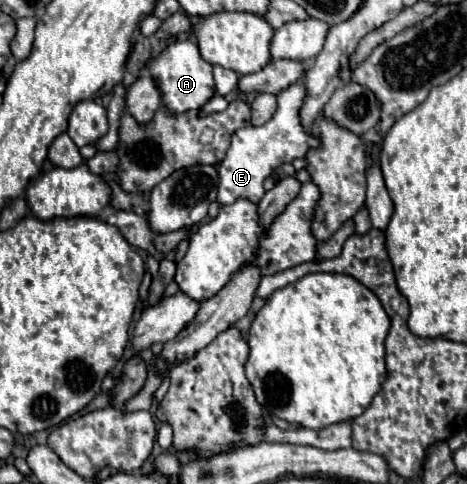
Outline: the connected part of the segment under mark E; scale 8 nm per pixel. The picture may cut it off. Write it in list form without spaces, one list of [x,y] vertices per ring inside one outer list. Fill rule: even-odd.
[[[296,82],[290,88],[278,92],[278,110],[264,126],[250,126],[234,132],[232,144],[226,152],[226,158],[222,160],[218,168],[218,204],[232,204],[238,198],[248,198],[252,202],[258,202],[264,196],[264,180],[272,174],[274,168],[292,162],[294,158],[306,156],[308,150],[320,148],[320,140],[306,134],[298,120],[298,108],[302,106],[302,100],[306,96],[304,82]]]

